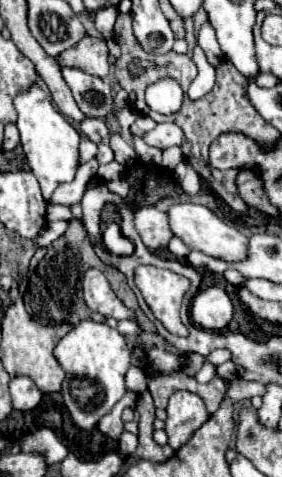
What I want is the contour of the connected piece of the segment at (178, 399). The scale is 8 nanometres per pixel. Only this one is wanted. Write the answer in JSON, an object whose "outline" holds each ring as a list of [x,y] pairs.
{"outline":[[[176,391],[168,401],[166,413],[166,433],[168,445],[172,449],[180,449],[190,439],[190,435],[210,417],[204,401],[200,401],[196,393],[188,391]]]}

